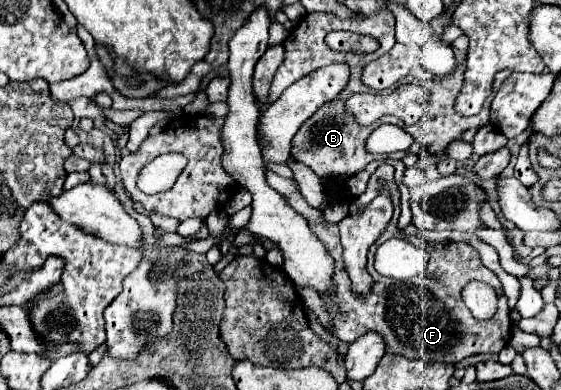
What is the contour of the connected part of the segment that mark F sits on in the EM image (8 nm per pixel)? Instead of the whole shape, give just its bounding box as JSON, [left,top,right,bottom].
[323,207,511,365]

